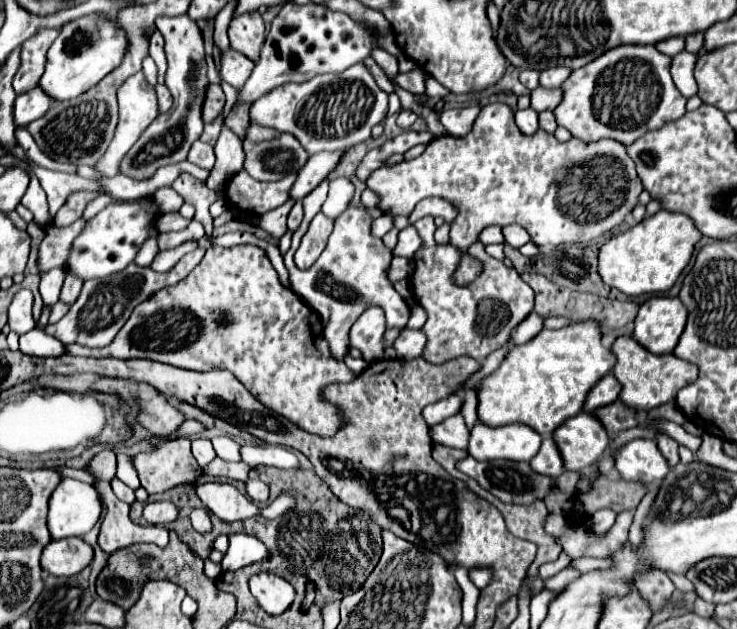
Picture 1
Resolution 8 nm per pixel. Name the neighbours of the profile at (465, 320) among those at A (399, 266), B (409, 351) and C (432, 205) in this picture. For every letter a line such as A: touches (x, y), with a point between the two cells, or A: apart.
A: touches (411, 269)
B: touches (426, 341)
C: touches (423, 216)

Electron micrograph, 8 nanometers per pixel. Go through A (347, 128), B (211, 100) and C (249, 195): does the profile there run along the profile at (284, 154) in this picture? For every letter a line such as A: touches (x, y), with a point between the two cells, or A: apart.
A: touches (283, 132)
B: apart
C: touches (266, 181)

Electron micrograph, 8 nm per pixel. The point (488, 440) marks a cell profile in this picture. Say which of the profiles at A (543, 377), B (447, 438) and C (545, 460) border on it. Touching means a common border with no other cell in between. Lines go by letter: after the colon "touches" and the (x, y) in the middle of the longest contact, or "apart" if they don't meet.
A: touches (512, 422)
B: touches (468, 440)
C: touches (538, 450)

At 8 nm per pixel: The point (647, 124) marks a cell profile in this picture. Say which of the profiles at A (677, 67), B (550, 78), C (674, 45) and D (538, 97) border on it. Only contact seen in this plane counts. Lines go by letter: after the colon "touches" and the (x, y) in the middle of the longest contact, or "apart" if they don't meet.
A: touches (674, 81)
B: touches (567, 78)
C: touches (661, 52)
D: touches (562, 98)

